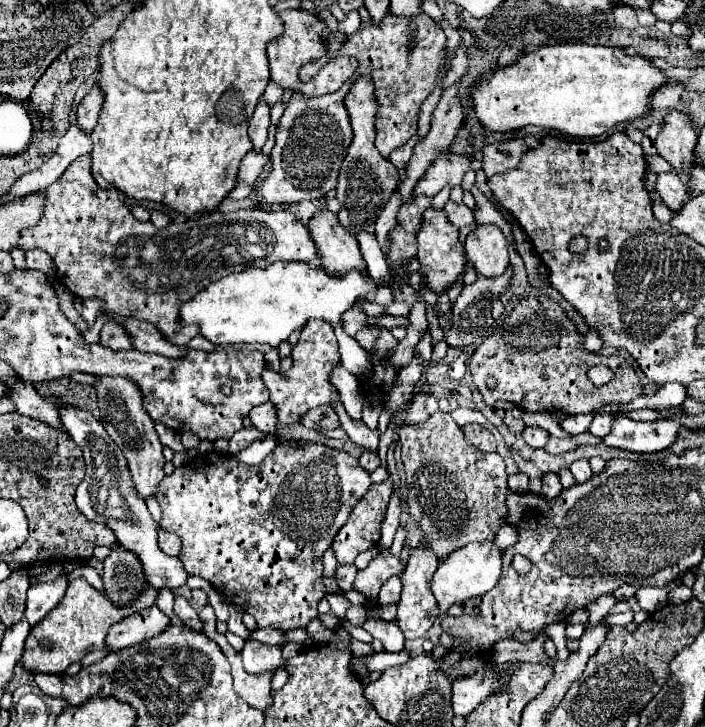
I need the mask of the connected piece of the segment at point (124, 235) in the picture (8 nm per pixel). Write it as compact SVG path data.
M90 155L78 157L78 159L64 171L64 175L62 175L54 185L50 185L44 193L46 193L46 199L48 199L46 209L44 209L44 215L42 215L42 219L40 219L40 223L38 223L36 227L22 231L22 237L20 237L20 241L18 241L20 249L24 249L24 251L28 251L28 249L42 249L42 251L46 251L46 253L52 257L54 265L56 265L56 277L58 277L58 281L60 281L64 287L68 287L74 295L78 295L80 299L98 297L98 299L106 301L106 307L110 307L110 313L114 313L114 315L136 317L136 319L140 319L140 321L154 323L154 325L168 337L168 341L174 343L174 345L186 345L192 337L198 335L198 325L180 325L182 321L178 321L178 309L182 307L182 303L190 301L190 297L194 297L198 291L206 289L206 285L210 285L212 281L218 281L218 279L222 279L222 277L226 277L226 275L230 275L230 273L240 273L240 271L244 271L244 269L248 269L248 267L268 267L268 265L272 265L272 263L276 263L276 261L284 261L284 259L286 259L286 261L296 261L296 259L298 259L298 261L312 261L312 259L318 257L318 249L316 249L316 245L314 245L314 241L312 241L312 237L310 237L308 227L306 227L294 213L290 213L288 209L276 209L276 211L240 209L240 211L234 211L234 213L220 213L220 211L216 211L216 213L200 215L200 217L190 217L190 219L184 221L184 223L170 223L166 229L156 229L150 221L148 221L148 223L140 223L140 221L136 221L134 215L128 211L128 207L124 205L124 201L122 201L122 197L120 197L120 193L118 193L116 189L100 189L100 187L96 187L96 181L92 179L92 173L90 173Z

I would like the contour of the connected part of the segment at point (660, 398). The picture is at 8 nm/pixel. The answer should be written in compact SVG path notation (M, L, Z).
M668 383L658 387L658 391L652 397L642 397L642 407L646 409L672 409L672 407L680 407L686 399L686 385L682 383Z

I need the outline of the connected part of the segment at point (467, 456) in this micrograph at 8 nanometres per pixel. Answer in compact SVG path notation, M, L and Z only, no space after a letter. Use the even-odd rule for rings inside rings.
M436 411L422 425L404 425L400 429L400 445L410 491L410 513L438 559L468 543L496 537L500 519L508 515L508 475L498 453L484 453L470 445L450 413L442 411Z

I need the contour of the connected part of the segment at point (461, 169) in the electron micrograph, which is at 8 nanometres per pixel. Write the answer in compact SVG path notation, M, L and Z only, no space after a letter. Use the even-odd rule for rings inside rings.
M454 153L438 155L438 159L432 161L424 177L420 177L416 187L412 189L412 195L434 197L444 185L450 187L460 185L464 173L470 169L470 157L472 155L454 155Z

